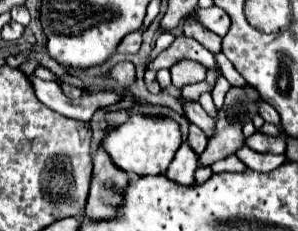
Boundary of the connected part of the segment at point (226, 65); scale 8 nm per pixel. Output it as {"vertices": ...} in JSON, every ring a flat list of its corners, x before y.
{"vertices":[[220,52,216,58,220,69,222,70,222,75,224,75,224,77,226,77,226,79,228,79,232,85,240,85,240,87,242,87,242,85,246,83,246,81,242,79,242,75,236,71,236,67,234,67,234,65,228,61,228,57]]}

